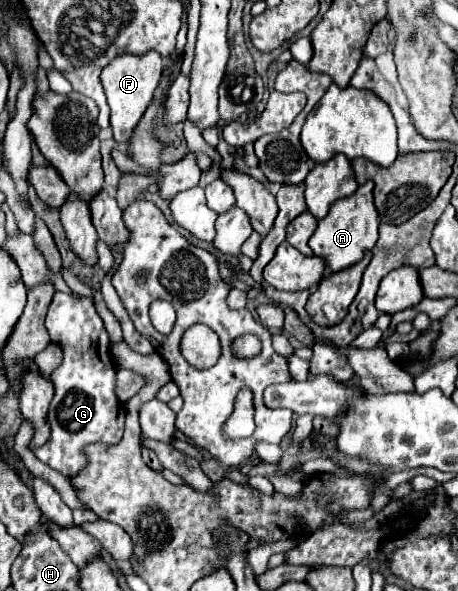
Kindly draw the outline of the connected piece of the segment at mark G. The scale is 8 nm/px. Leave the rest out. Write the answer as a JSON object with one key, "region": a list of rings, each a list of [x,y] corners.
{"region":[[[56,291],[48,307],[46,329],[52,343],[62,349],[64,361],[52,373],[54,397],[48,409],[50,441],[34,449],[34,453],[42,463],[60,471],[64,477],[74,477],[74,473],[88,465],[86,445],[116,445],[122,441],[126,411],[114,393],[116,367],[110,357],[110,339],[102,319],[94,309],[92,299],[78,293]]]}

